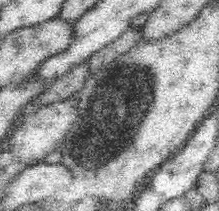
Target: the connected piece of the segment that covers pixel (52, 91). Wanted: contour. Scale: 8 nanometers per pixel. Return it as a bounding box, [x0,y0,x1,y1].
[26,58,91,112]

